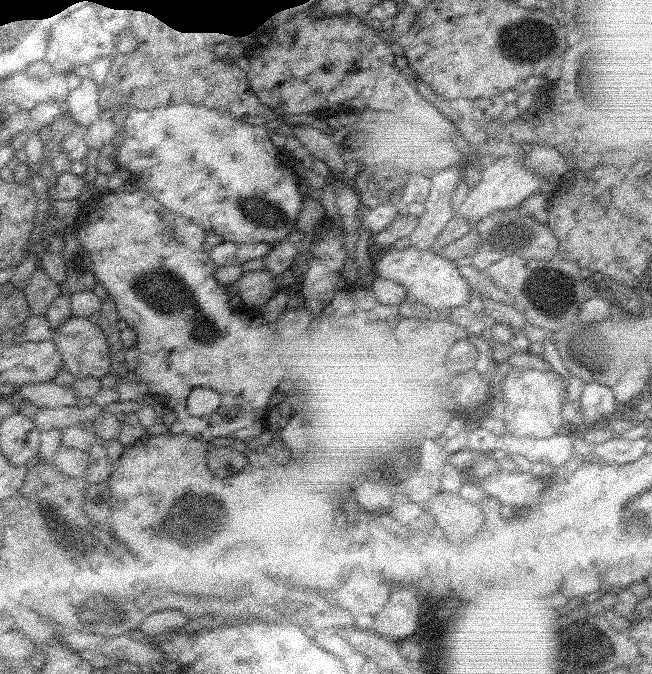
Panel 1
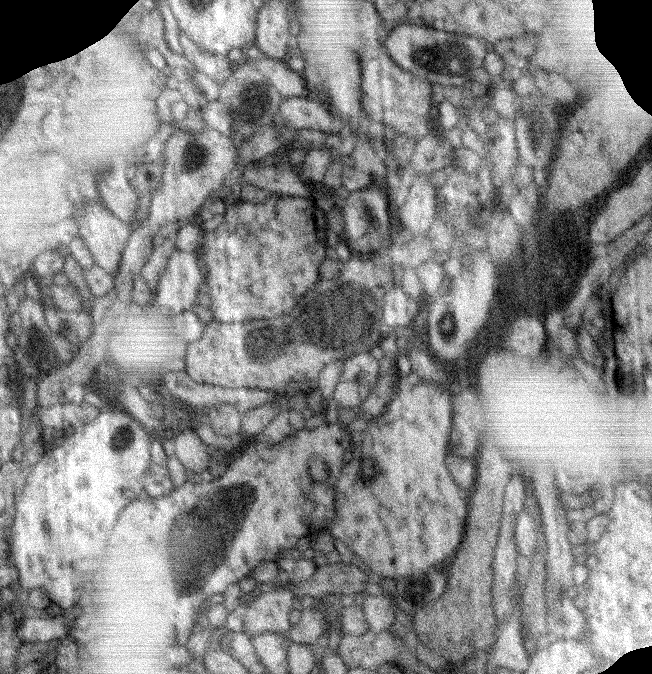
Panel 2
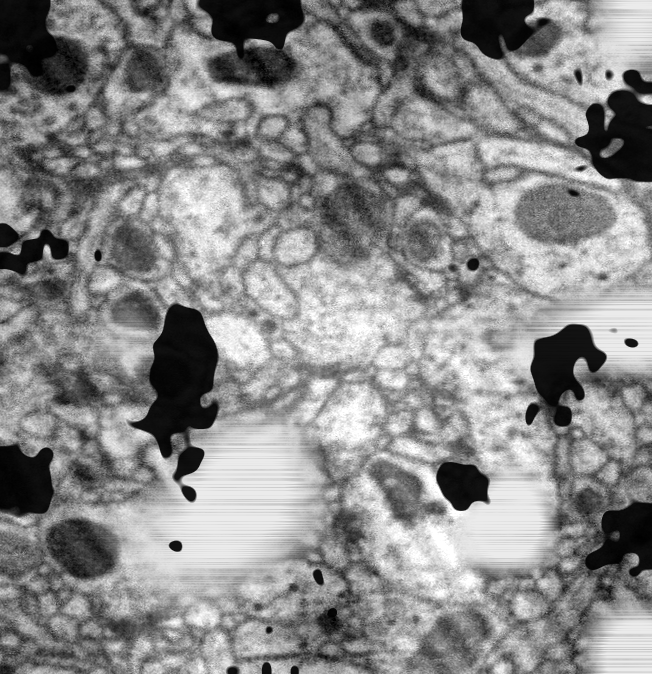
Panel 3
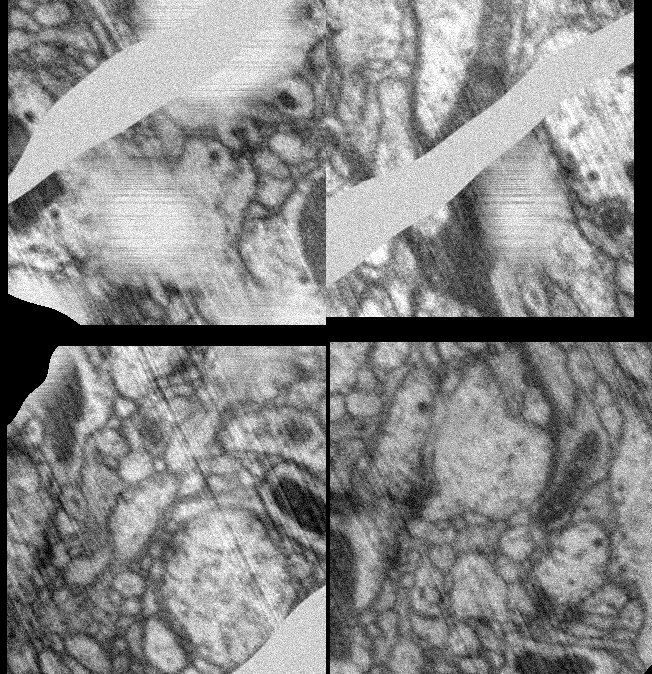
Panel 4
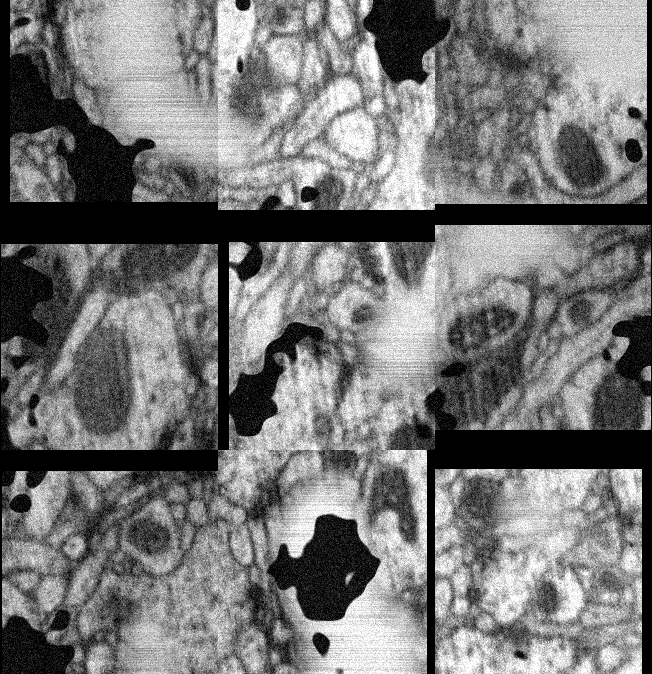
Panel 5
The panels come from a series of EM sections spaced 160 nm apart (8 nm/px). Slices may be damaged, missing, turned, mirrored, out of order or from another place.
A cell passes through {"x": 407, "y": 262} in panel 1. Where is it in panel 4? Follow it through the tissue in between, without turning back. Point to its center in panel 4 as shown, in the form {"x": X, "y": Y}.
{"x": 163, "y": 652}

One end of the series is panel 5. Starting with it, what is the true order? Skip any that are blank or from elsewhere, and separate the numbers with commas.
5, 3, 1, 2, 4

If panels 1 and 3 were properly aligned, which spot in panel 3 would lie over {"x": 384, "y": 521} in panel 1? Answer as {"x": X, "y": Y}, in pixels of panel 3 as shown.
{"x": 380, "y": 146}

